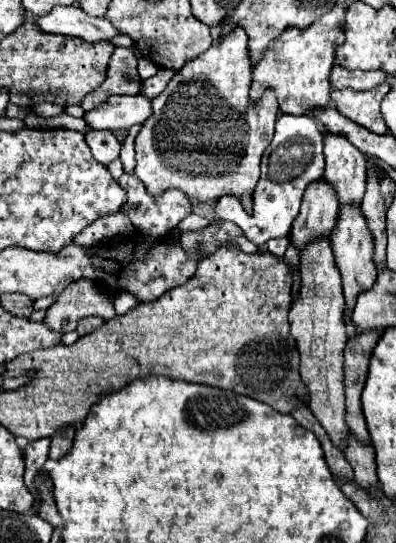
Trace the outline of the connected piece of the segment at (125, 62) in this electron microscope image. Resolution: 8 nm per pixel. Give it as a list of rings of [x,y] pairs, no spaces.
[[[115,48],[107,66],[105,82],[83,98],[81,108],[91,110],[99,106],[103,100],[107,100],[107,96],[139,94],[139,90],[141,90],[141,80],[137,78],[137,60],[133,58],[133,50]]]

